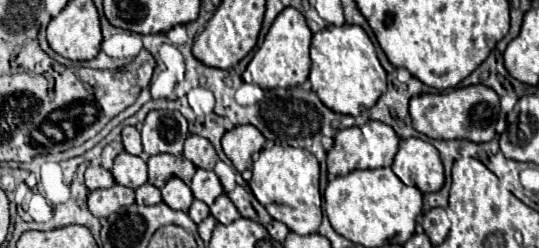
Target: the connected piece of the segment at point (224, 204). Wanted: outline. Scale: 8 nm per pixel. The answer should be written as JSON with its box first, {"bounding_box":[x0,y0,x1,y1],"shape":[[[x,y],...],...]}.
{"bounding_box":[210,194,238,224],"shape":[[[226,194],[216,198],[216,202],[210,206],[210,214],[222,224],[230,224],[230,222],[234,222],[238,218],[238,210],[236,210],[236,206],[230,202],[230,198]]]}

